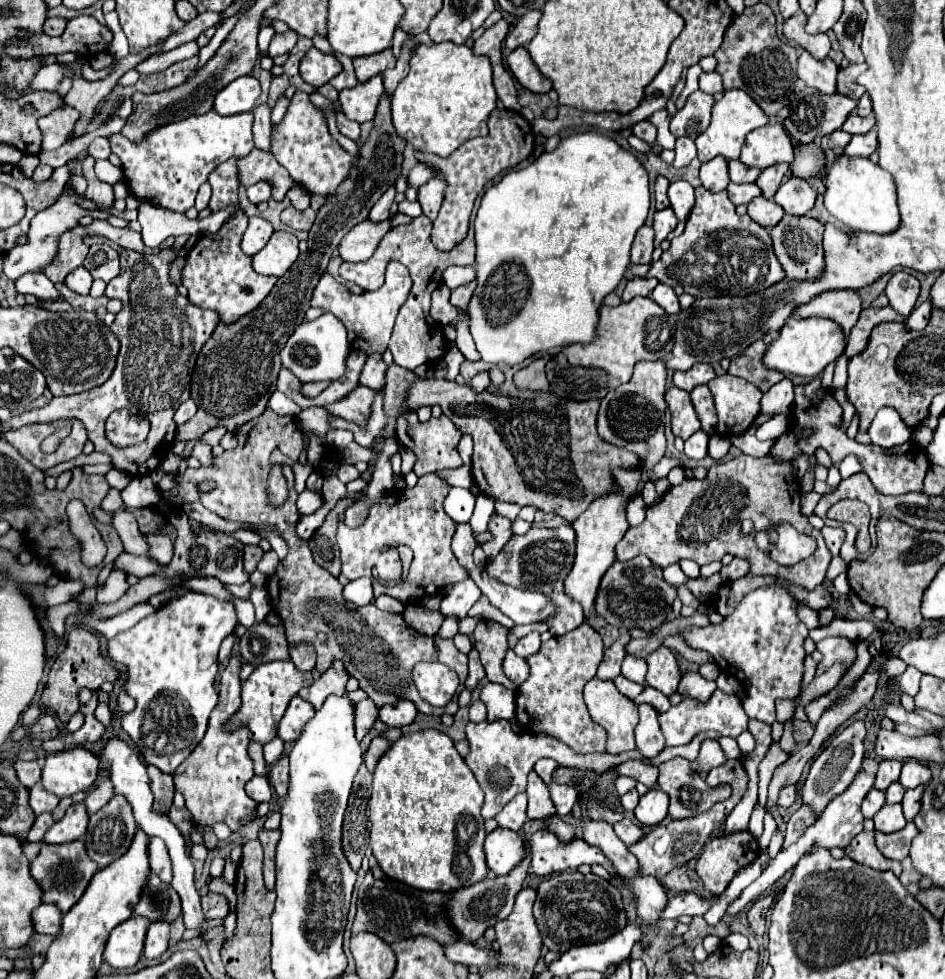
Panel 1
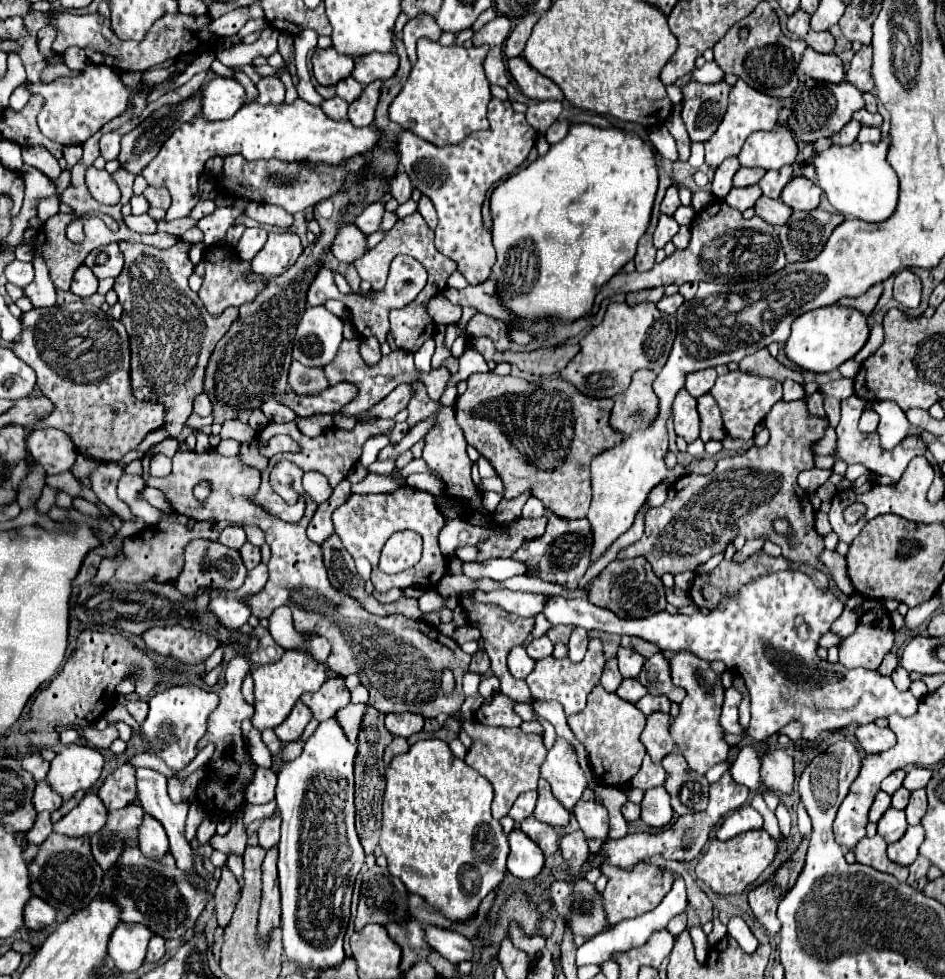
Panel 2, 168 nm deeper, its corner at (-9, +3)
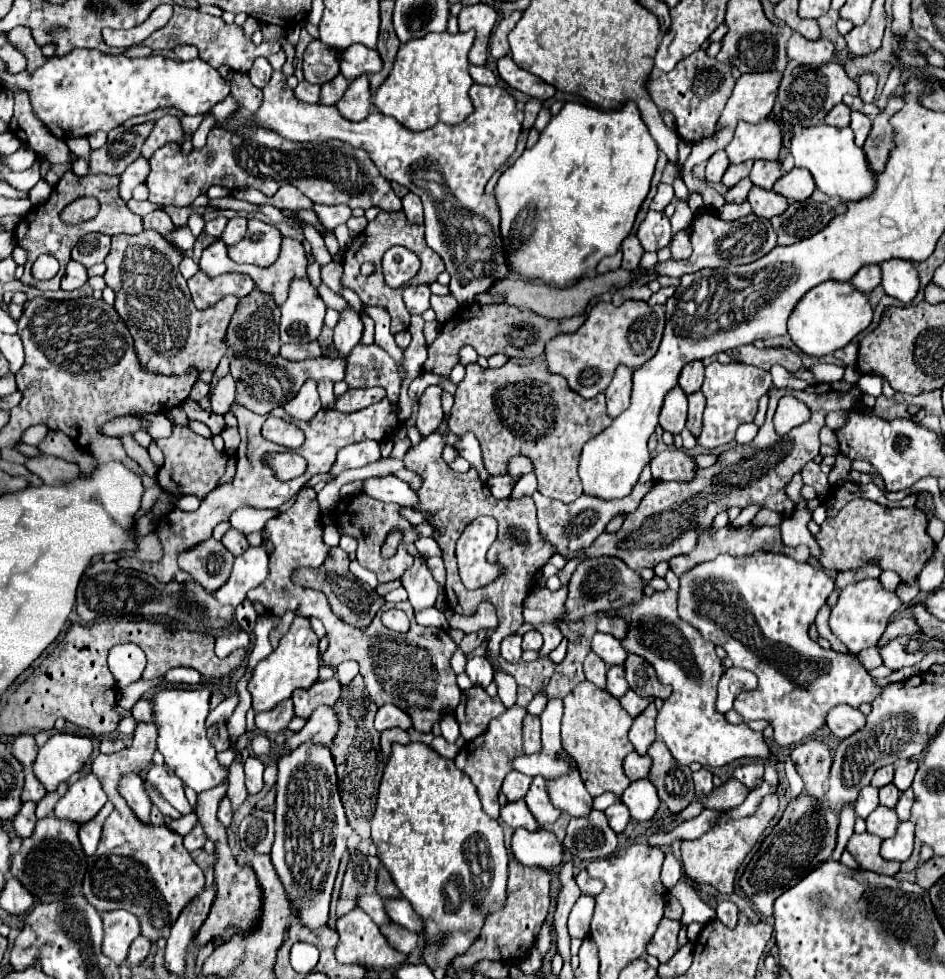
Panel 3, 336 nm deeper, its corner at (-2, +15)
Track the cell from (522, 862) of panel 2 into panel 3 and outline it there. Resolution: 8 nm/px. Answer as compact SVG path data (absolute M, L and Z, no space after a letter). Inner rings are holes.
M517 828L511 840L511 852L521 864L543 870L555 870L563 862L563 846L555 834L545 828L535 832Z

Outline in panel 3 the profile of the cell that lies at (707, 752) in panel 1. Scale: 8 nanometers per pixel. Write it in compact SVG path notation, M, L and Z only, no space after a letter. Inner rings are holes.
M671 588L655 592L653 596L641 596L623 618L629 624L621 640L623 648L647 660L655 668L661 684L673 686L671 698L663 702L657 714L655 730L679 764L689 766L691 762L699 762L705 768L715 768L737 758L769 758L769 748L761 732L751 730L747 724L729 724L725 716L717 712L717 682L725 674L725 668L715 654L715 644L707 642L691 624L677 616L677 594Z

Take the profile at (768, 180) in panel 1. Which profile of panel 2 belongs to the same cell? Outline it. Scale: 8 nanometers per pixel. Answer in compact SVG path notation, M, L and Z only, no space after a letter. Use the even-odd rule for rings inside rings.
M784 166L780 170L768 170L766 176L760 180L760 188L766 196L780 198L780 192L790 182L790 178L792 178L792 166Z

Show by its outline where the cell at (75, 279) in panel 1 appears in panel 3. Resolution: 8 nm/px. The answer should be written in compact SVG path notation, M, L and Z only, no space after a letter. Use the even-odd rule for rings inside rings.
M69 262L67 264L67 270L65 270L65 276L61 280L61 288L63 290L77 290L81 288L83 284L87 282L87 268L83 264L77 264L77 262Z

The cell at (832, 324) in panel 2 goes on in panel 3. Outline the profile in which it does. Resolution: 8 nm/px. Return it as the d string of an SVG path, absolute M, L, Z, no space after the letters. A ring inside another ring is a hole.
M827 280L805 294L805 300L797 304L797 312L789 318L791 340L809 356L825 356L847 346L859 332L869 328L873 320L873 308L869 306L869 296L857 290L851 282Z

